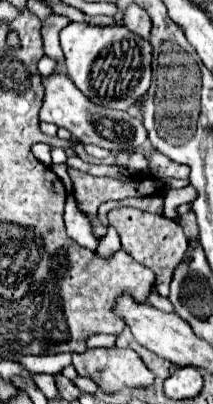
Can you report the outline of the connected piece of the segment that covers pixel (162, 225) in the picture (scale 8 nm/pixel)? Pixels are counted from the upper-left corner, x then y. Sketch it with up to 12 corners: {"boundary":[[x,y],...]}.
{"boundary":[[144,214],[144,228],[122,248],[156,274],[168,296],[172,272],[188,250],[176,220]]}

